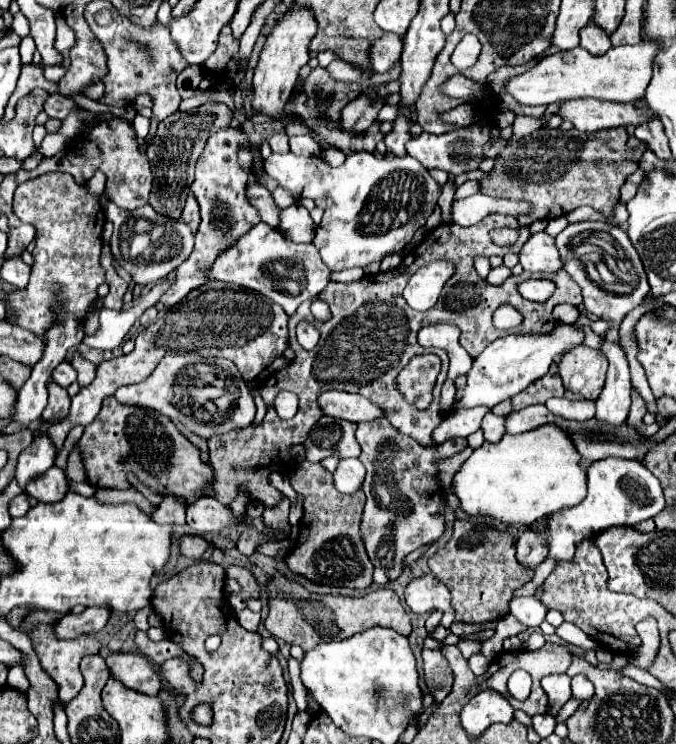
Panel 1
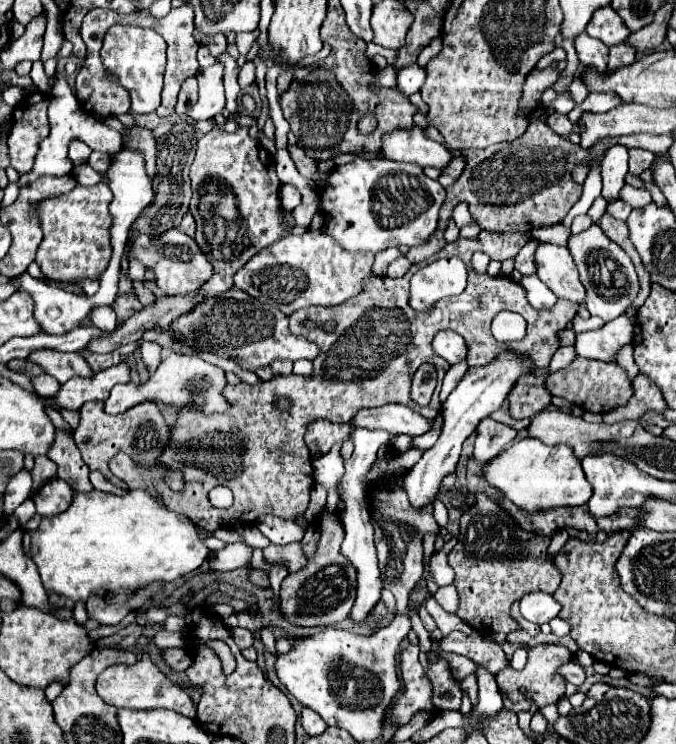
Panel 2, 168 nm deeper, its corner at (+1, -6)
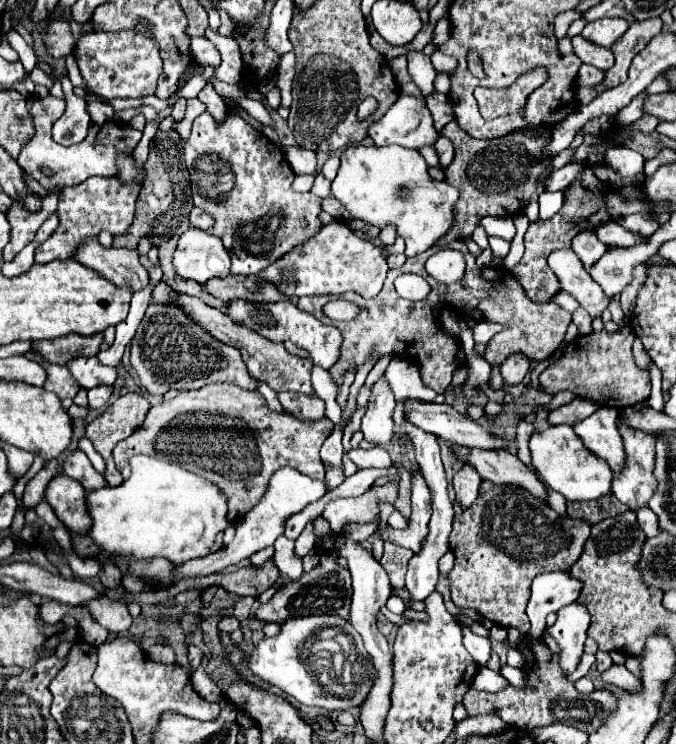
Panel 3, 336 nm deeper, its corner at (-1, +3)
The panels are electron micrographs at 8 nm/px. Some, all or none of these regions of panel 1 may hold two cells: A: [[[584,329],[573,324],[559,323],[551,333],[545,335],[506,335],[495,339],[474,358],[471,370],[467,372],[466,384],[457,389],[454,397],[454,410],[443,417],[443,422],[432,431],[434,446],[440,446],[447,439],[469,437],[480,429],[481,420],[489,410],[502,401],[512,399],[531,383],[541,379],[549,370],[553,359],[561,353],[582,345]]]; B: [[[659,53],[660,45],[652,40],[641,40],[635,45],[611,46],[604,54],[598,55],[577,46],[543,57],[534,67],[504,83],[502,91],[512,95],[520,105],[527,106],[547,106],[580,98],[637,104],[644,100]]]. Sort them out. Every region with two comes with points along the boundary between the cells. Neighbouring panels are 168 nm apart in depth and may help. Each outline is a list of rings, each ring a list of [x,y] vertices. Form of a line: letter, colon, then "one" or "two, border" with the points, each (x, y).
A: two, border (489, 409), (486, 406), (480, 405), (454, 410)
B: one

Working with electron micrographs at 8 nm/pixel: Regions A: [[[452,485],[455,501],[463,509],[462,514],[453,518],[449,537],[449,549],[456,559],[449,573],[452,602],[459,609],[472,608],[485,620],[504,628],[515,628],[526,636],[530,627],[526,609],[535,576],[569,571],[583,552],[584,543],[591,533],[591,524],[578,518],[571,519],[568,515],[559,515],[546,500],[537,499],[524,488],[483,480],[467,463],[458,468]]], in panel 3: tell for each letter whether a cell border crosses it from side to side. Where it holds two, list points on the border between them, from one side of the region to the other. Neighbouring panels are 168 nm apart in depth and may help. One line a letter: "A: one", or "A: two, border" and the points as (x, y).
A: two, border (483, 480), (479, 484), (475, 499), (463, 510)

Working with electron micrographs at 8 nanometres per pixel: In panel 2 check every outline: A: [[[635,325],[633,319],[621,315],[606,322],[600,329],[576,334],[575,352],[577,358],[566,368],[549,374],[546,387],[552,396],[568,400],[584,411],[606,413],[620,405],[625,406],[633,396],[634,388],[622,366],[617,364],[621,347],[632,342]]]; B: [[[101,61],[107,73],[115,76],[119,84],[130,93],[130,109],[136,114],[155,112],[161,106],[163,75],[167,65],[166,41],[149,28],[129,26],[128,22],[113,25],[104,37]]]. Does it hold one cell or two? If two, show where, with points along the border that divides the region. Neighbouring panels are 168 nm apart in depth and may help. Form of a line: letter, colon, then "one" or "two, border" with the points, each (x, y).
A: two, border (577, 356), (603, 359), (616, 363)
B: one

